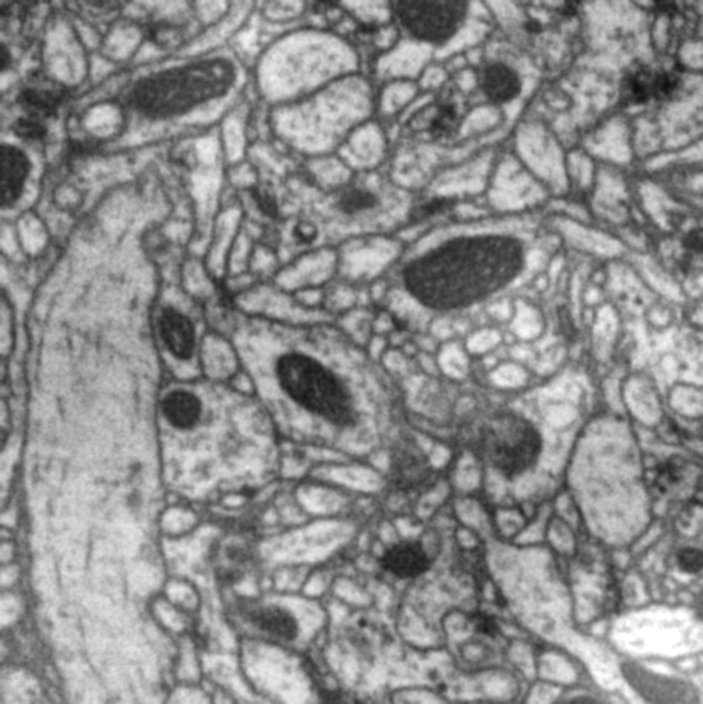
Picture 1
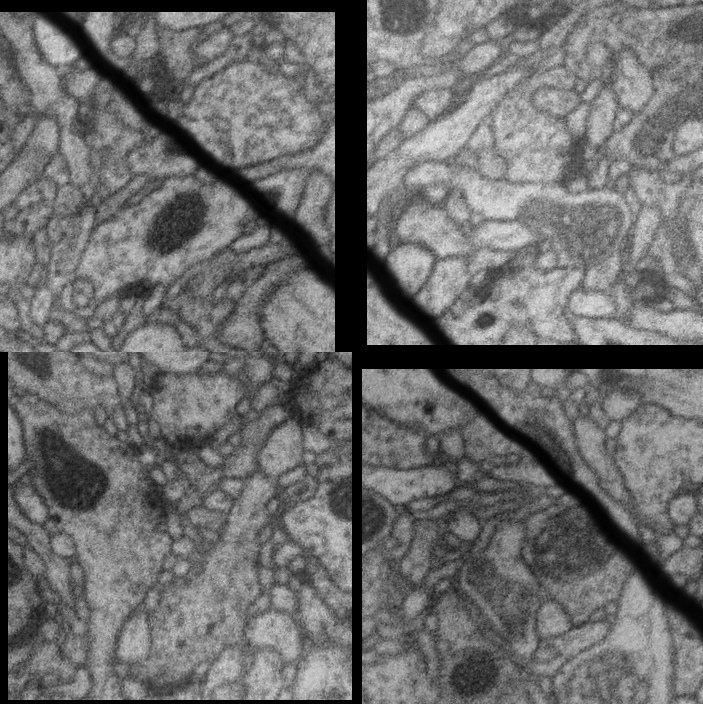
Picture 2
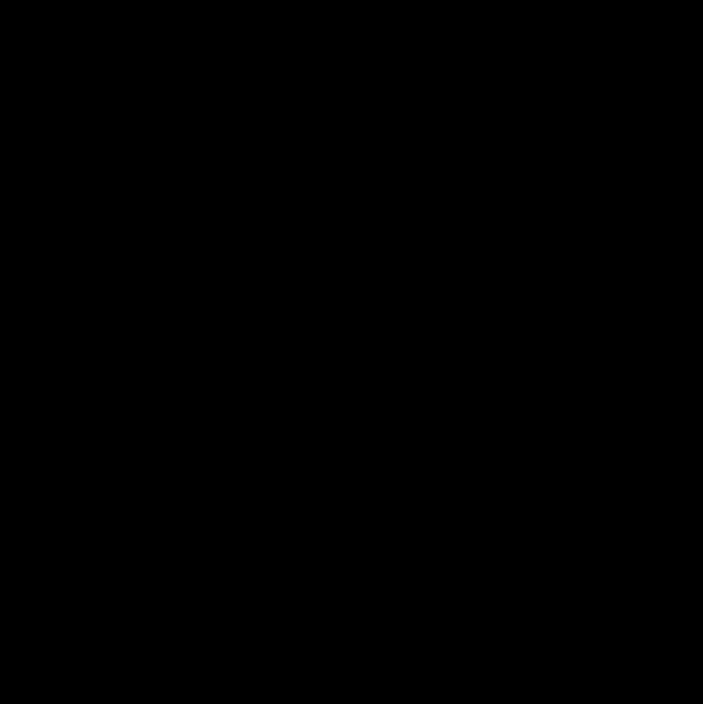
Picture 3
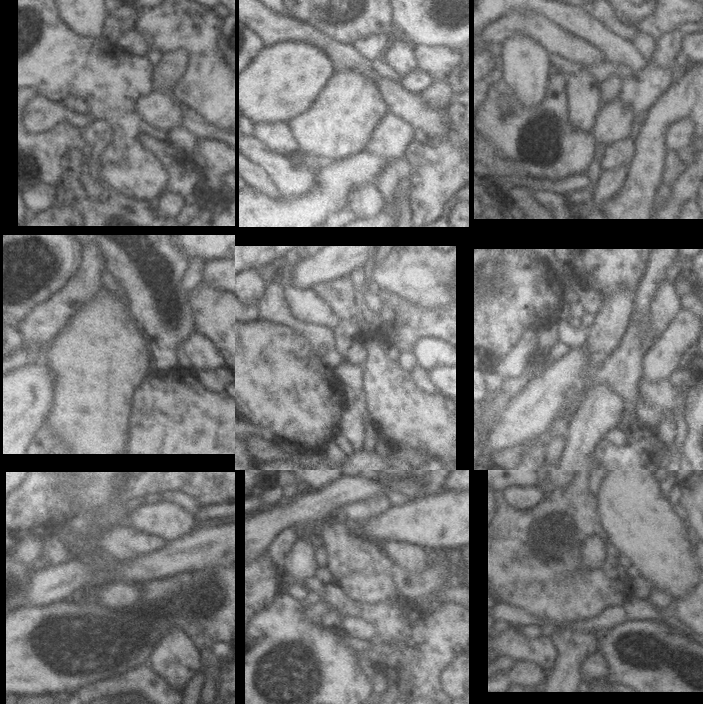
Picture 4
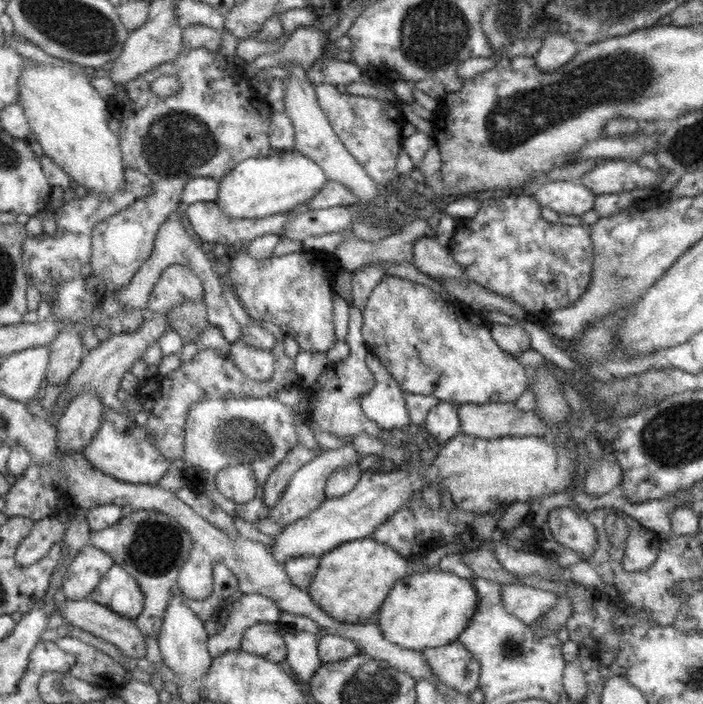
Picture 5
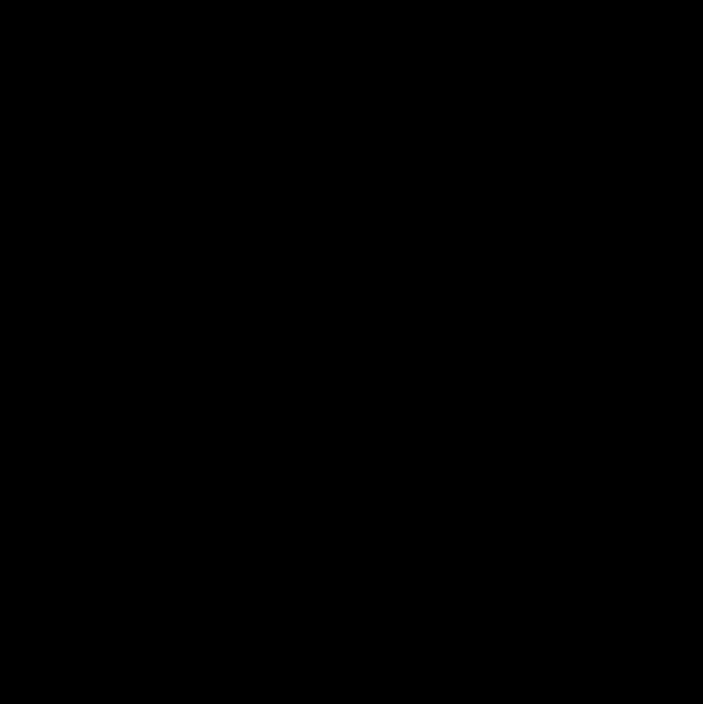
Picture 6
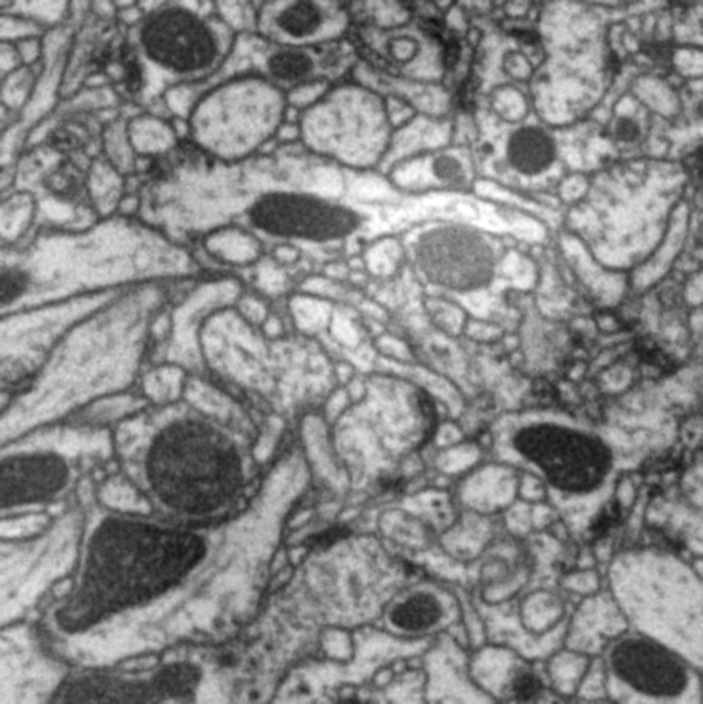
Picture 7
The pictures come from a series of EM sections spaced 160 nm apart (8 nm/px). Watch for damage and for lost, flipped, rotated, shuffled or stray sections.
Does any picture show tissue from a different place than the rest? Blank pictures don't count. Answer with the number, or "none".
2

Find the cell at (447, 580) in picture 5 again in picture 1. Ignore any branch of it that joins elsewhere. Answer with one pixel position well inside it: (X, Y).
(297, 64)

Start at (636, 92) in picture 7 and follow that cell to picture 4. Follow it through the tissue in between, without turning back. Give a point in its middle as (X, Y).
(555, 40)

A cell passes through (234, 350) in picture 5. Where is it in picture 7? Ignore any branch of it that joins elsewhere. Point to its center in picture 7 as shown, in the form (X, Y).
(448, 317)

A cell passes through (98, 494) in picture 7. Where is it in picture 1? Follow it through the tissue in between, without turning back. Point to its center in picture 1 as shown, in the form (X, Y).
(175, 520)

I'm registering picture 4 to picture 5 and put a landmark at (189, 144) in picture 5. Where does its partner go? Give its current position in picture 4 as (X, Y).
(541, 542)

